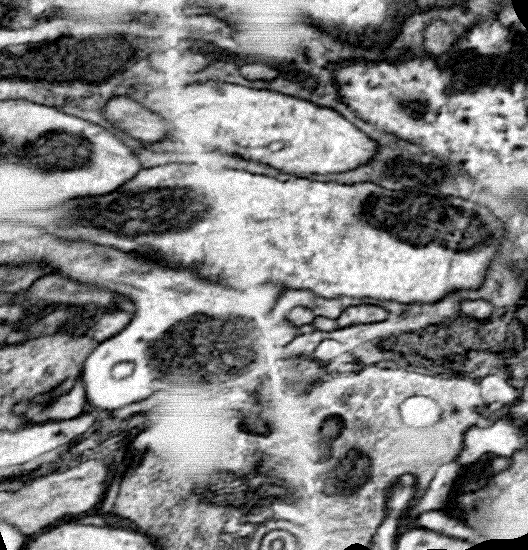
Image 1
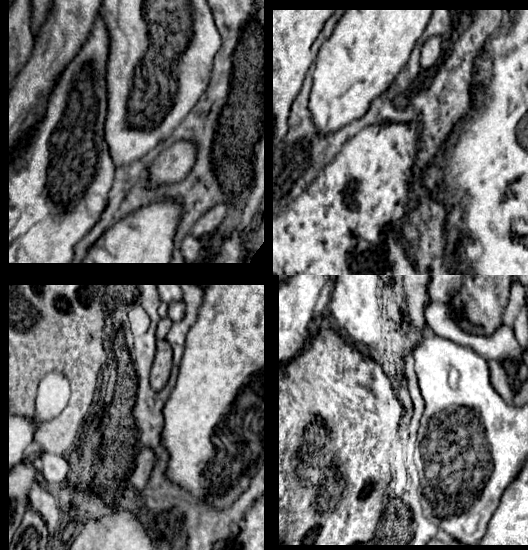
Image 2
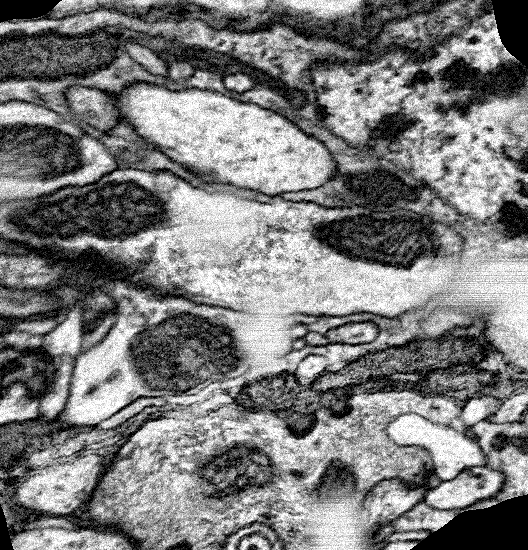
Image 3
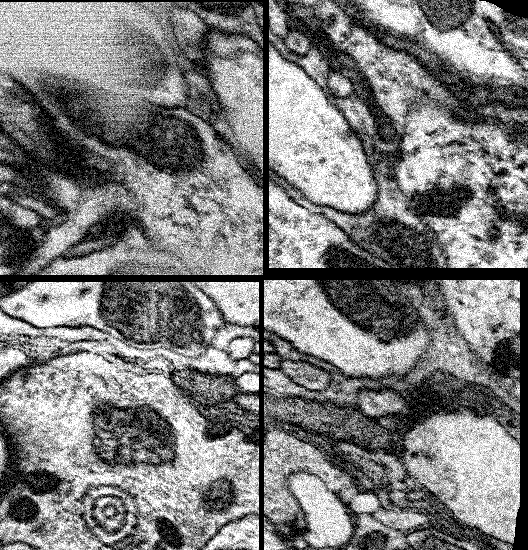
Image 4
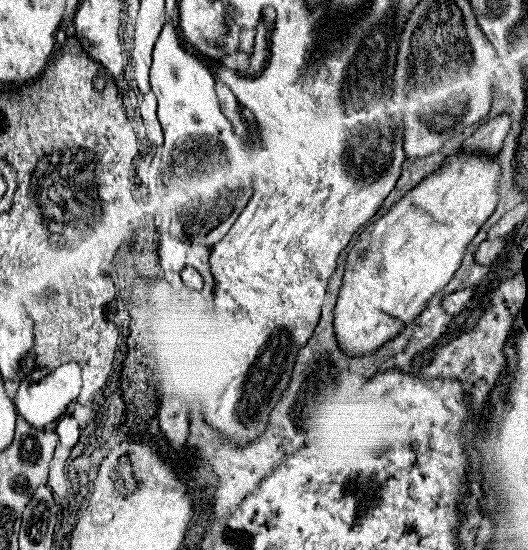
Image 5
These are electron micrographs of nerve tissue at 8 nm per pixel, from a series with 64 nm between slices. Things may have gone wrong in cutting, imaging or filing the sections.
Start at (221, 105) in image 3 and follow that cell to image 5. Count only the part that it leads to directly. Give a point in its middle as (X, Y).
(401, 262)

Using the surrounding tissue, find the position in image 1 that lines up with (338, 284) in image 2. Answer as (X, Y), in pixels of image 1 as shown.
(64, 510)

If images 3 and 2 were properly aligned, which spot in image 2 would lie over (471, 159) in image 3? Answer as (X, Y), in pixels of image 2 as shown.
(297, 253)

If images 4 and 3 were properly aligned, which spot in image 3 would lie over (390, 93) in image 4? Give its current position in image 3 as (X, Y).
(282, 63)

